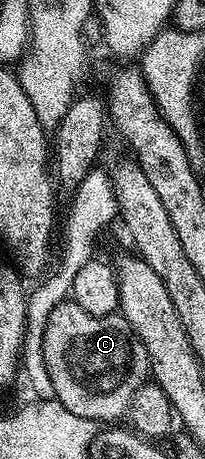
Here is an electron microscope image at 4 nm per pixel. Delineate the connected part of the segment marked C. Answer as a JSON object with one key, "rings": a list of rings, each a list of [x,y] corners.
{"rings":[[[65,299],[51,310],[42,340],[43,362],[57,401],[72,414],[98,422],[117,422],[129,410],[135,390],[150,379],[151,365],[145,344],[120,314],[96,316]]]}

